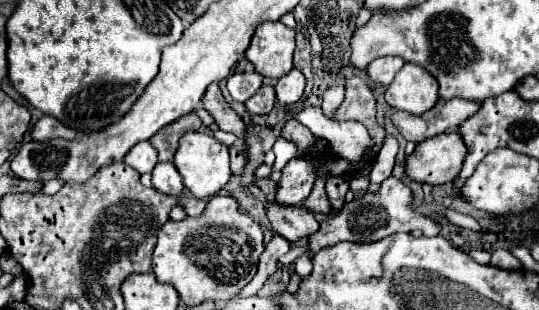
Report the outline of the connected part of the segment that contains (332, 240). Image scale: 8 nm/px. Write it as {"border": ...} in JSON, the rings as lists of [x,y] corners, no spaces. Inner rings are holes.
{"border":[[[396,176],[386,178],[380,184],[380,190],[376,194],[366,192],[360,196],[360,204],[364,212],[358,212],[358,198],[348,202],[342,212],[328,216],[322,224],[320,230],[316,234],[310,236],[310,252],[316,254],[320,248],[338,244],[340,240],[358,240],[358,242],[374,242],[380,238],[386,238],[394,232],[412,232],[412,230],[420,230],[424,236],[436,236],[440,234],[440,224],[436,224],[434,220],[430,220],[428,216],[416,214],[408,208],[408,204],[412,202],[412,192],[408,186],[404,186]],[[356,216],[360,216],[360,220],[356,220]]]}

